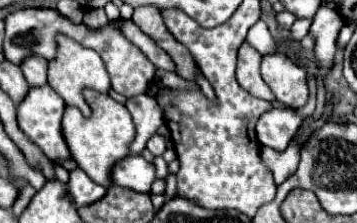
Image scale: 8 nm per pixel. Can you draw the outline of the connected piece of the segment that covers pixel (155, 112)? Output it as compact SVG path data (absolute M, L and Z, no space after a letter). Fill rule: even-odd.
M149 94L129 98L125 106L131 112L135 128L137 128L137 136L131 144L131 154L141 154L147 140L165 124L163 122L163 110L161 110L157 98L149 96Z

